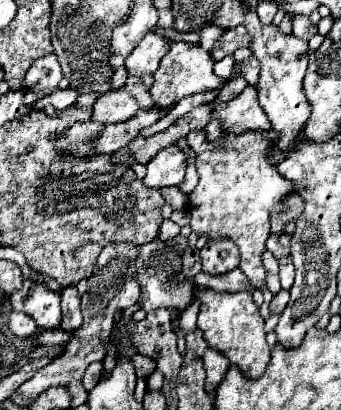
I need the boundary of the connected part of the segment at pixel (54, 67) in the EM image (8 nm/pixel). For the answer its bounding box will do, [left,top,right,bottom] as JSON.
[23,54,63,92]

